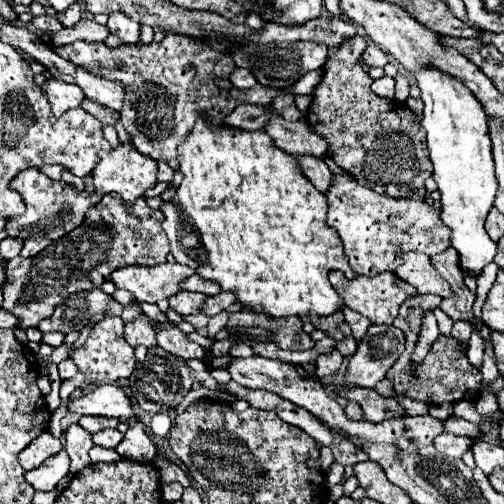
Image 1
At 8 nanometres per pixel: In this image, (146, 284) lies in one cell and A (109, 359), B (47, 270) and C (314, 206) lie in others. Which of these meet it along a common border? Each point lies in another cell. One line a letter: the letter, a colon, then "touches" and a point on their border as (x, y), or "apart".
A: apart
B: touches (135, 265)
C: touches (187, 265)

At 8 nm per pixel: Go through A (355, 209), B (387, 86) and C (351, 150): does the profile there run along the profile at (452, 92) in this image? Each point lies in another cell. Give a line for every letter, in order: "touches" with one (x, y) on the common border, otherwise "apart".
A: touches (446, 226)
B: apart
C: touches (426, 145)

